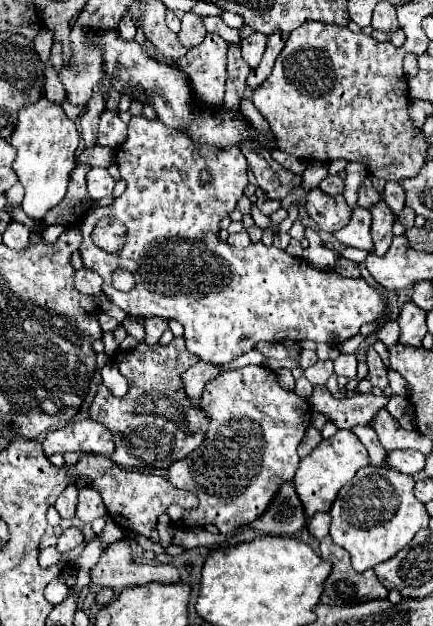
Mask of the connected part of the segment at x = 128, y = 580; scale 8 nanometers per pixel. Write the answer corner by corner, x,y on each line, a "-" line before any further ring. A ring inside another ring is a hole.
119,540
117,544
111,544
99,558
99,562
91,568
91,582
97,586
107,588
129,588
129,586
145,586
149,582
157,584
177,584
181,580
179,570
173,564
137,564
131,558
131,546
129,540

